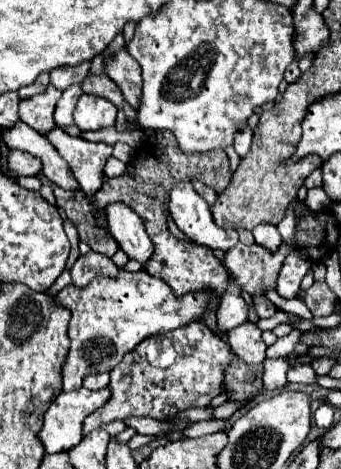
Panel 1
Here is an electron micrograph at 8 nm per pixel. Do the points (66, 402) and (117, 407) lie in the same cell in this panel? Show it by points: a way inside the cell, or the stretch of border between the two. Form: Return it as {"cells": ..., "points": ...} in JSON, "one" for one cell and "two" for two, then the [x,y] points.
{"cells":"two","points":[[84,434],[83,423],[85,419],[91,416],[91,413],[106,405],[107,401],[110,400],[111,392],[108,386]]}

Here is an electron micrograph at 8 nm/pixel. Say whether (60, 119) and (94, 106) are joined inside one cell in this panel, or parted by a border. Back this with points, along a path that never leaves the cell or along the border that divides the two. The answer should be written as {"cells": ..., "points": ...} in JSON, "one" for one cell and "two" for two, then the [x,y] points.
{"cells":"two","points":[[74,123],[73,111],[77,106],[77,101],[79,100],[79,97],[81,97],[81,95],[83,94]]}

